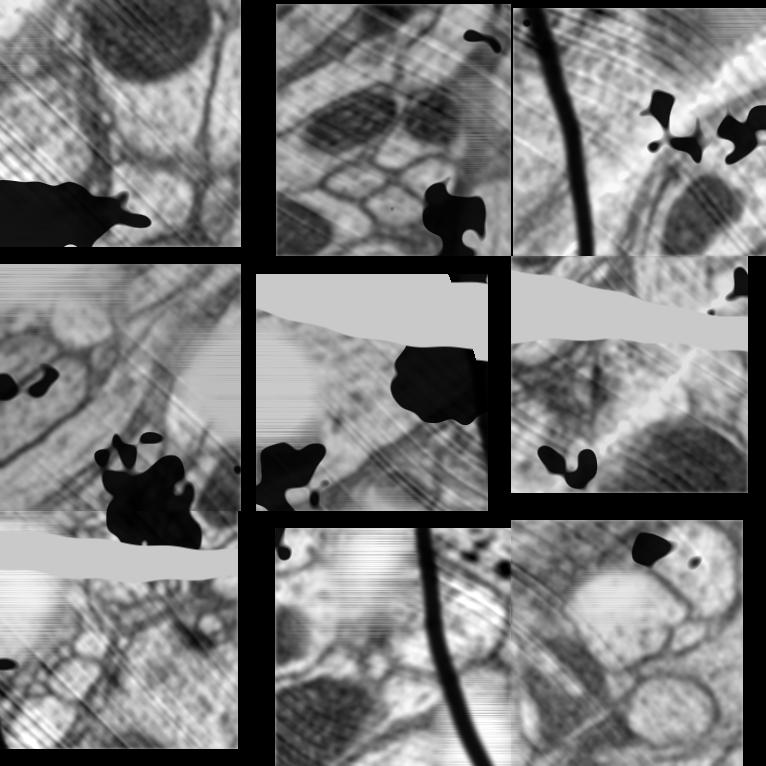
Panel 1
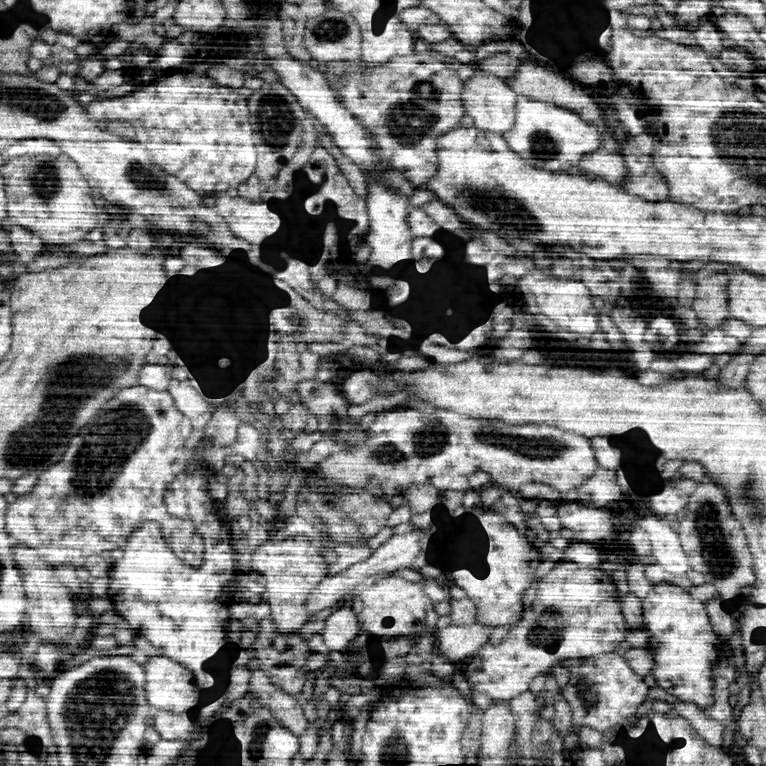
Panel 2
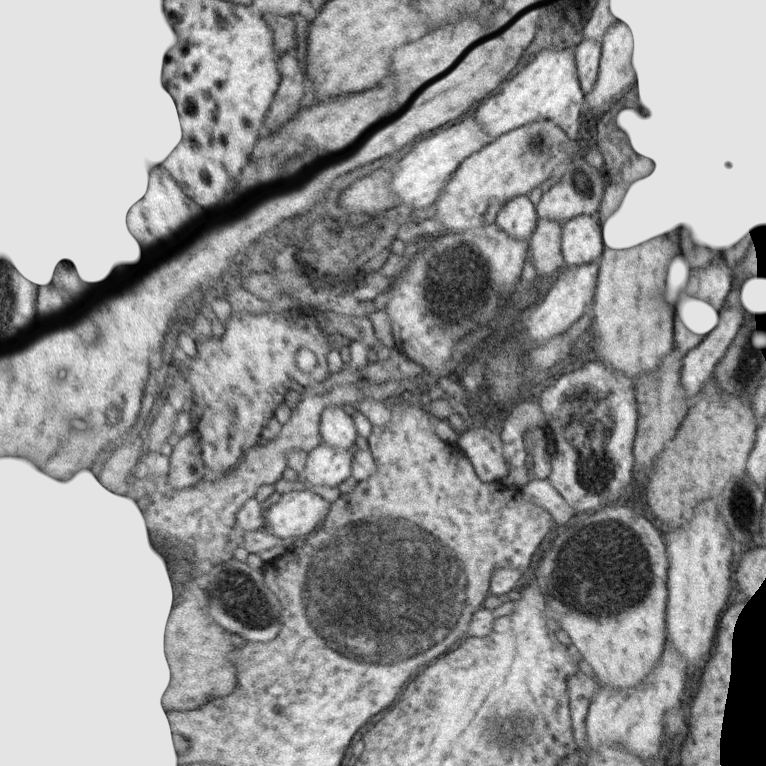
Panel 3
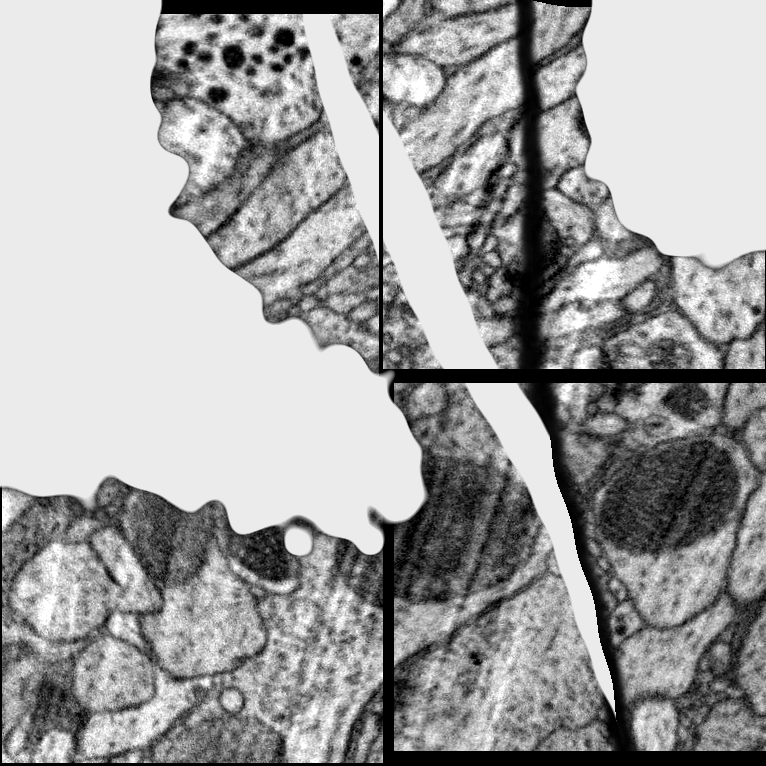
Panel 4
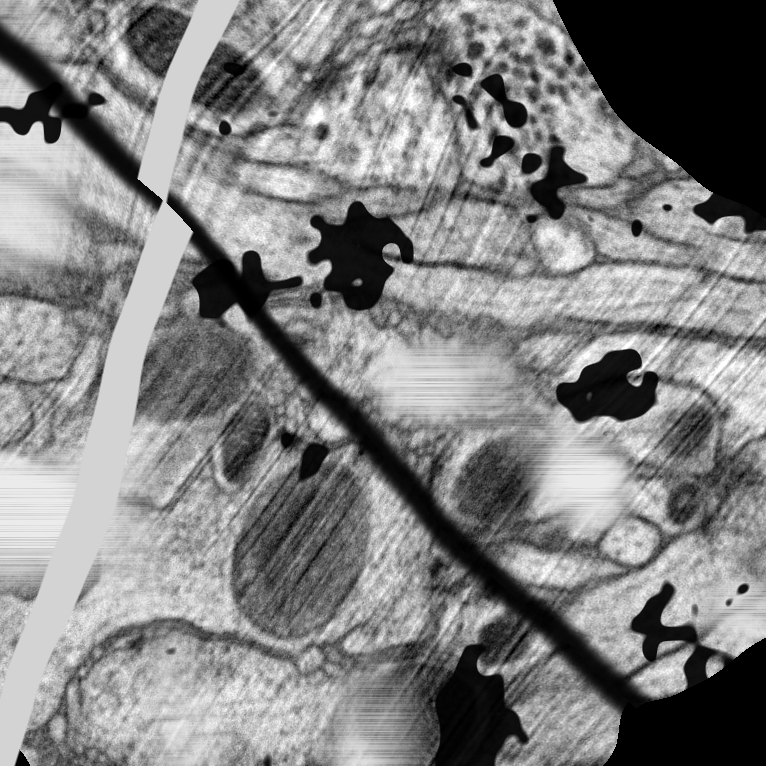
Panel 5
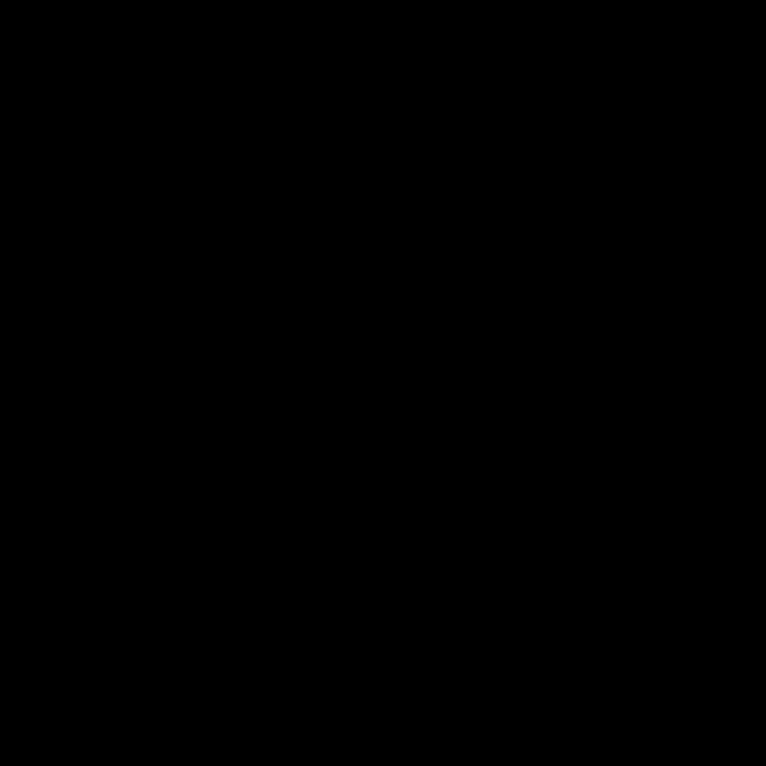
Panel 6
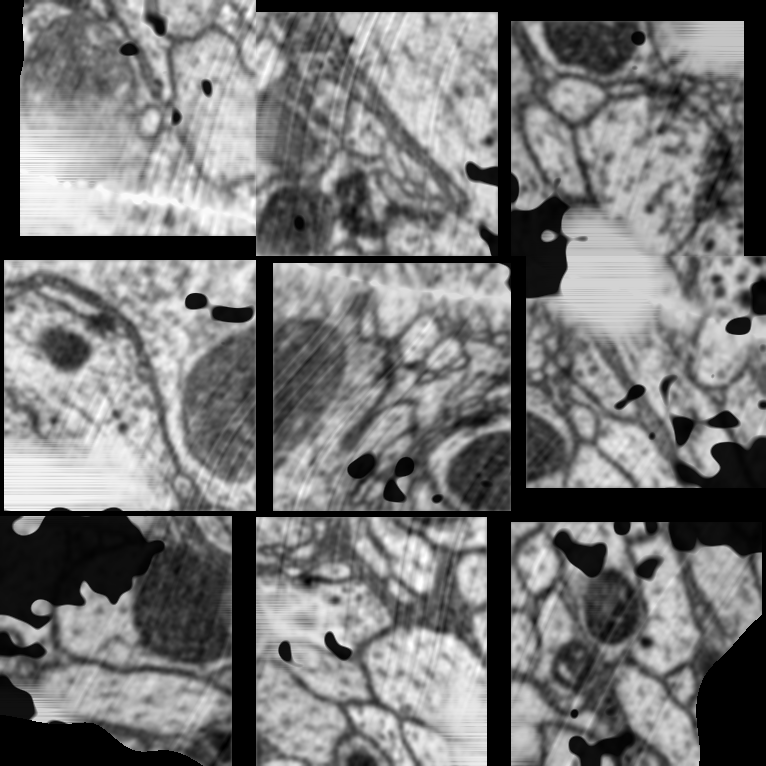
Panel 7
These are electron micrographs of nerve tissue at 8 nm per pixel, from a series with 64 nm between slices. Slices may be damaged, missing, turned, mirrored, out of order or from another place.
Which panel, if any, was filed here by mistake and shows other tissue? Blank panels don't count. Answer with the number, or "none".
2

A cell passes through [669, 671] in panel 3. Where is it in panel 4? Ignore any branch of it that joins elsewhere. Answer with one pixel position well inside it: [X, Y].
[651, 664]

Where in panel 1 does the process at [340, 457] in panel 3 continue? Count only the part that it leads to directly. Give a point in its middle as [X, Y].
[74, 681]

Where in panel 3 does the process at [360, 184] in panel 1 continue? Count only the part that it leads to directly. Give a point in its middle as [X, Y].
[519, 217]

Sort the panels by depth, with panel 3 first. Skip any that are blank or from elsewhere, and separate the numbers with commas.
3, 5, 4, 7, 1

